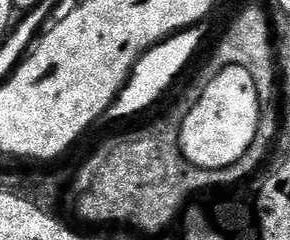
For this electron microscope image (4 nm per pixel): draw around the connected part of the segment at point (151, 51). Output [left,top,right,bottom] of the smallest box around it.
[94,16,206,126]

